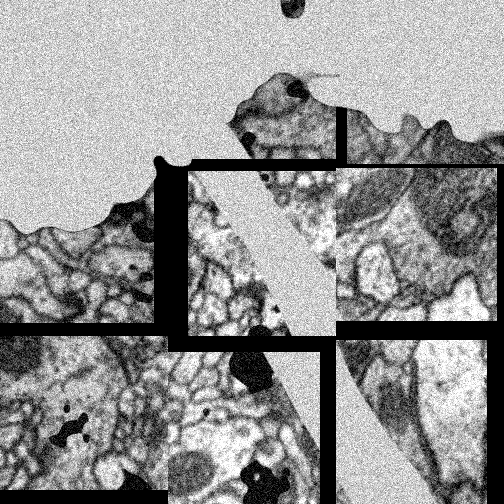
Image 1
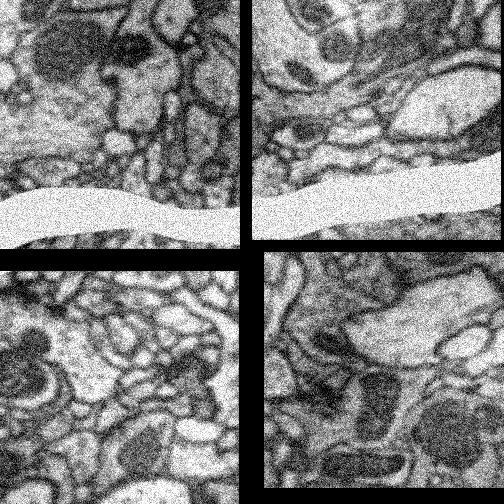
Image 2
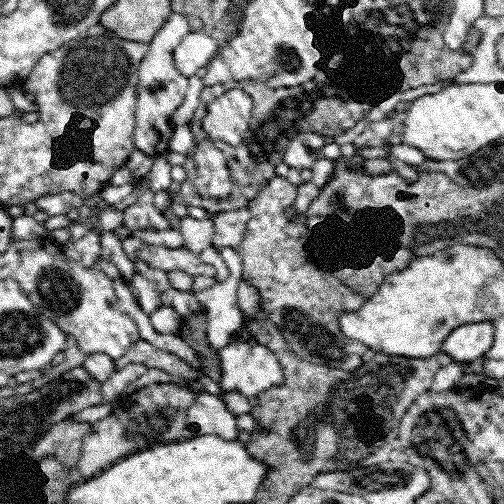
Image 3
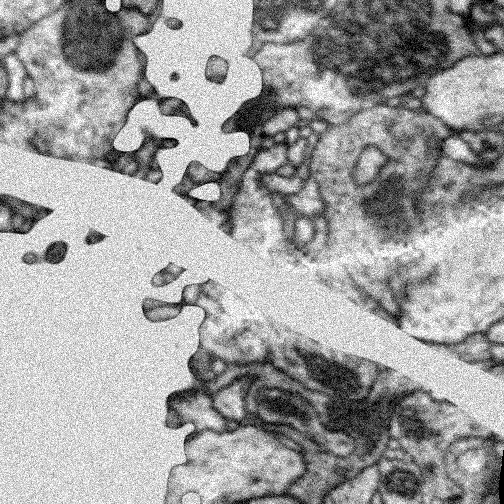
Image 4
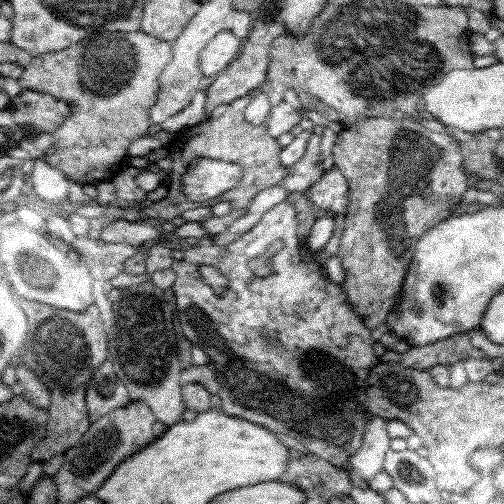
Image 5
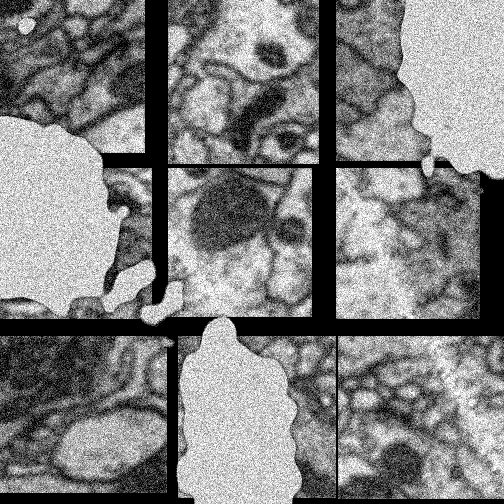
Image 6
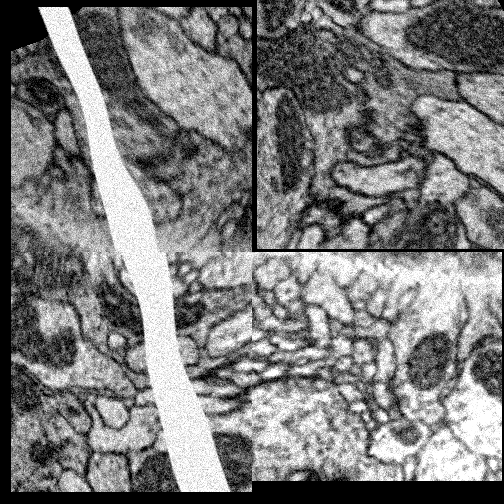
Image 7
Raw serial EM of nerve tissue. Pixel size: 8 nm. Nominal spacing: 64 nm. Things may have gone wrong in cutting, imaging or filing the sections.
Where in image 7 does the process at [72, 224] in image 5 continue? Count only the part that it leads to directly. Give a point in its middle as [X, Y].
[363, 353]

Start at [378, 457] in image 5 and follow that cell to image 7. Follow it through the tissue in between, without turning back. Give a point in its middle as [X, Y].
[454, 37]

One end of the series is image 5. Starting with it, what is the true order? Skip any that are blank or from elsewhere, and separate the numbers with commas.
5, 4, 7, 1, 3, 6, 2

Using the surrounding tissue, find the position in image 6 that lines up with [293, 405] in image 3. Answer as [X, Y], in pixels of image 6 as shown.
[431, 213]

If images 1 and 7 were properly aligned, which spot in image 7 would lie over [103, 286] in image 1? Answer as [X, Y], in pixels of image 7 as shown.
[246, 355]

